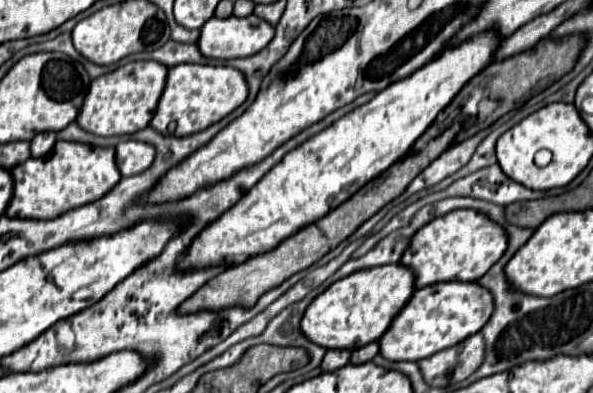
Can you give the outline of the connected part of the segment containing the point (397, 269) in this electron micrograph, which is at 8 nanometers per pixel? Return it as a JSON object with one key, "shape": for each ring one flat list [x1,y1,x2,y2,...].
{"shape":[[380,265,374,269,360,269,344,279,334,281,326,291,322,291,304,311,300,329,304,337,324,349,356,349,368,345,380,335,384,335,384,327,392,323,392,315,404,307,404,299,412,295,414,275,408,267,396,265]]}

